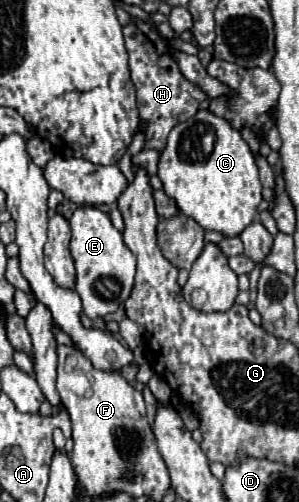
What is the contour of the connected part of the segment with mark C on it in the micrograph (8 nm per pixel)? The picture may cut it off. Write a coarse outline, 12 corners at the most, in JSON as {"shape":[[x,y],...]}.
{"shape":[[199,109],[171,129],[163,191],[237,237],[263,199],[231,121]]}

